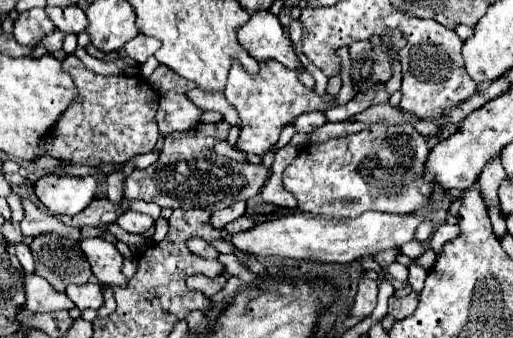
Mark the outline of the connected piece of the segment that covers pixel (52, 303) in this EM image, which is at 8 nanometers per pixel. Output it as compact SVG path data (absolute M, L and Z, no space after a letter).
M26 275L24 277L24 293L26 303L24 309L32 313L44 313L44 311L60 311L60 309L72 309L74 303L66 297L66 293L56 291L46 279L38 275Z

